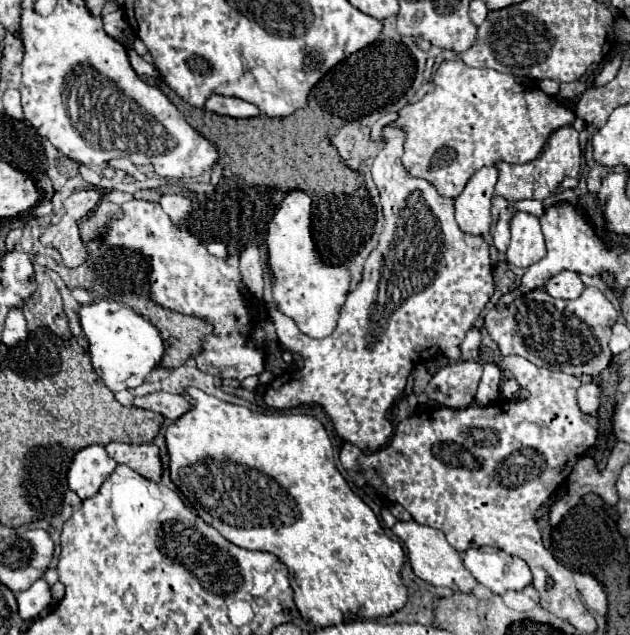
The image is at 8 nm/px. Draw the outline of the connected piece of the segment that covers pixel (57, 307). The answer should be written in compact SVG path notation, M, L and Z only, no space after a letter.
M35 273L34 280L37 283L37 289L23 304L23 314L27 318L29 330L47 326L57 336L69 338L71 334L67 326L67 316L63 314L63 302L58 289L50 281L48 275Z

